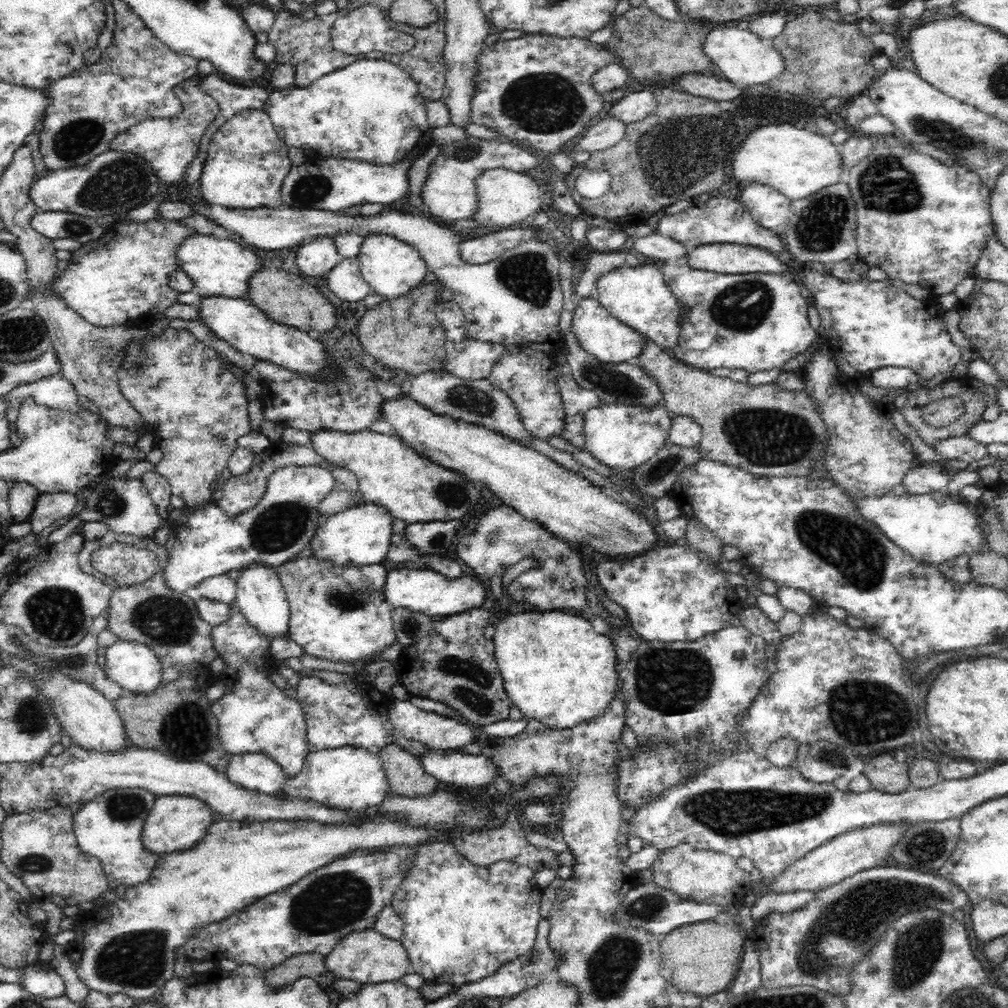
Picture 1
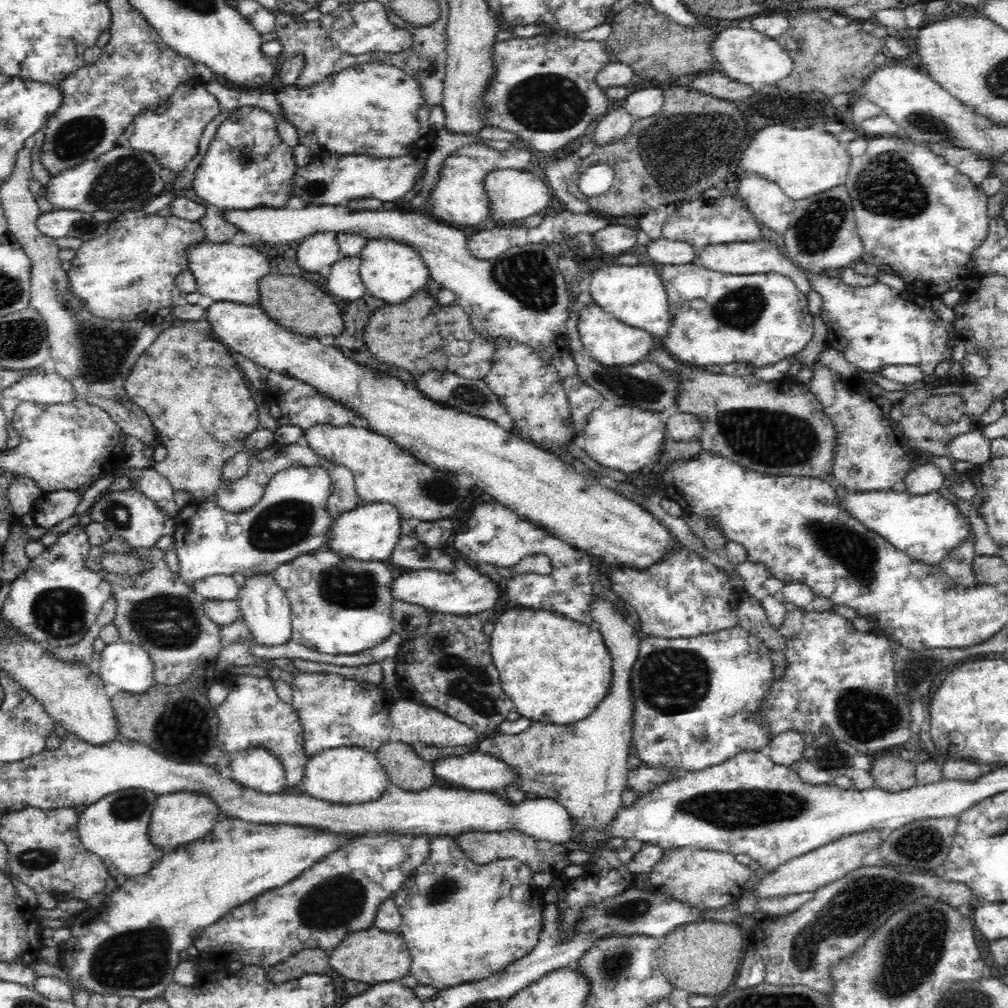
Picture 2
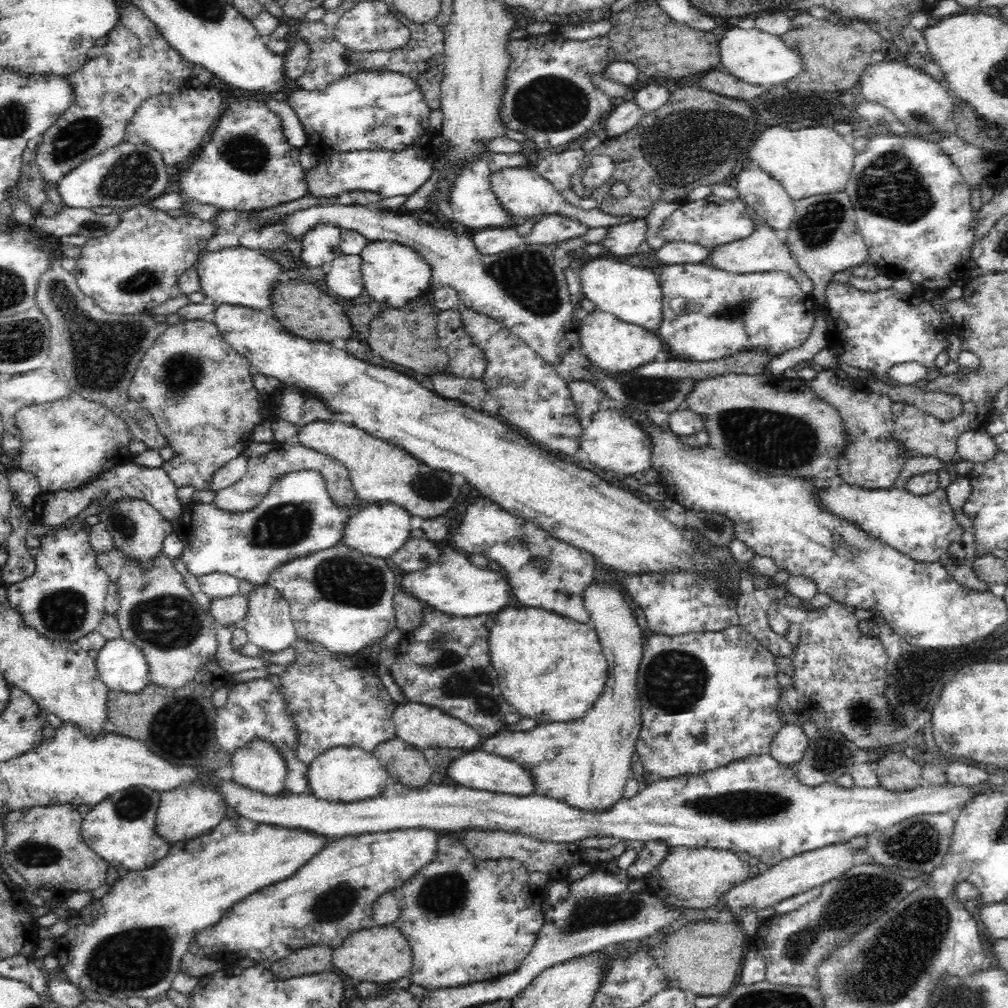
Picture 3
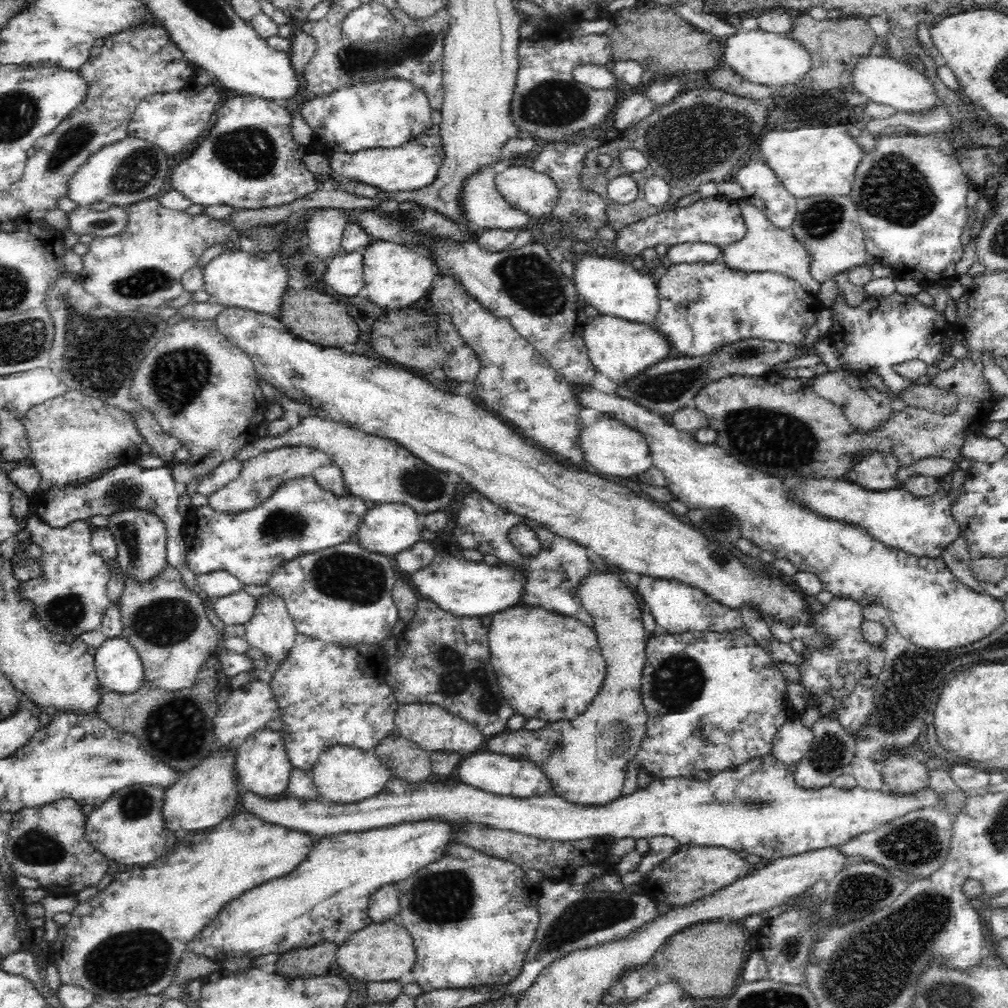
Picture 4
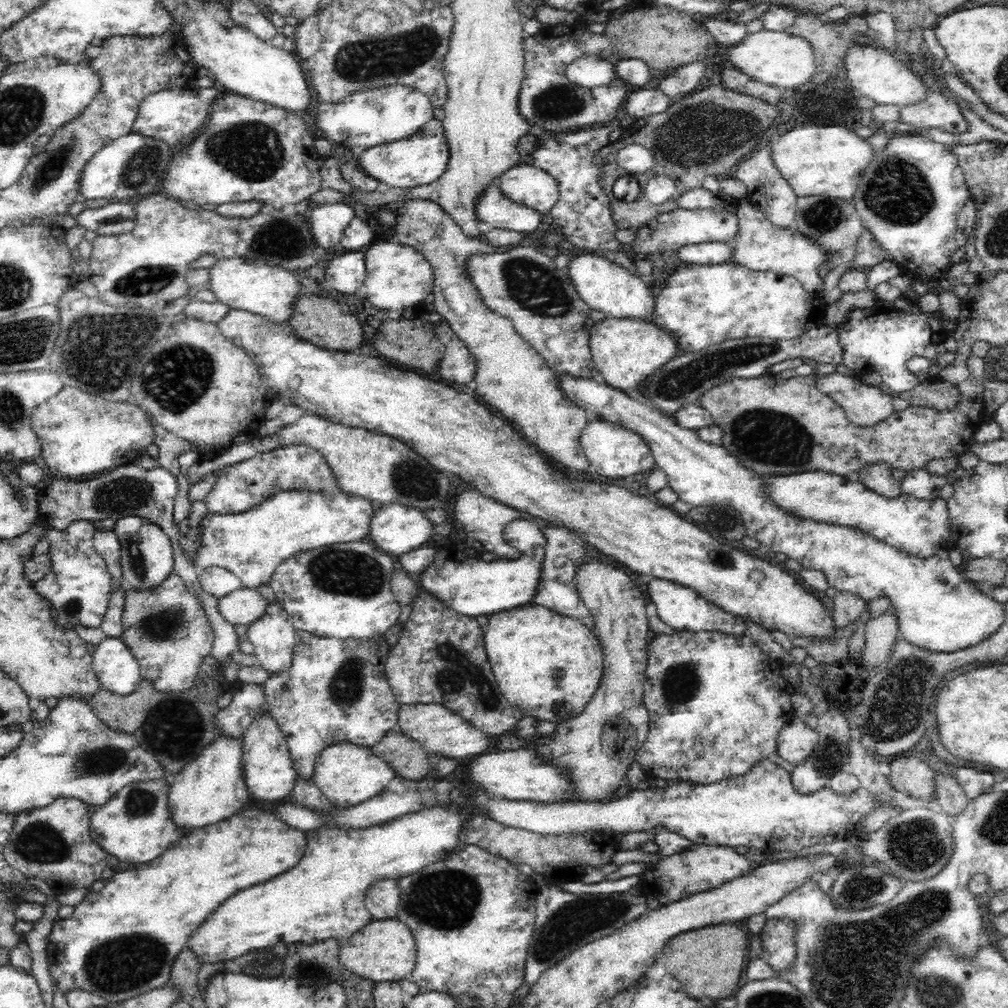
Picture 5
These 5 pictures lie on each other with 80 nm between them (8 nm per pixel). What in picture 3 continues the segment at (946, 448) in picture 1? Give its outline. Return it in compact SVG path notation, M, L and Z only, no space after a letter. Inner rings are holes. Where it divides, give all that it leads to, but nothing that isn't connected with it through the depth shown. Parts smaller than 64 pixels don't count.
M984 427L967 430L958 438L958 456L962 460L971 460L974 463L990 462L1000 451L994 440L995 437L990 436Z

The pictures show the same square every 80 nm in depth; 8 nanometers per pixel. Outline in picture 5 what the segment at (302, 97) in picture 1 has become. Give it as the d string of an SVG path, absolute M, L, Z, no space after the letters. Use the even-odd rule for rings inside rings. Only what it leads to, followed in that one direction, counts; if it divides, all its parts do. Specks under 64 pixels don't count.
M404 86L370 93L355 93L341 104L319 103L315 124L325 133L324 139L333 141L344 149L362 151L416 134L426 122L432 120L434 110L434 105L426 94Z

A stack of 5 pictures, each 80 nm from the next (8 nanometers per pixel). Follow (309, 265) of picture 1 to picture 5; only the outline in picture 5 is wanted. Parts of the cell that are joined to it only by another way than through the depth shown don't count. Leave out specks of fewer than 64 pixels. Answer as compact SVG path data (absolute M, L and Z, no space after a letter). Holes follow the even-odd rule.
M347 202L320 203L311 206L308 217L318 246L336 253L343 230L354 218L354 208Z

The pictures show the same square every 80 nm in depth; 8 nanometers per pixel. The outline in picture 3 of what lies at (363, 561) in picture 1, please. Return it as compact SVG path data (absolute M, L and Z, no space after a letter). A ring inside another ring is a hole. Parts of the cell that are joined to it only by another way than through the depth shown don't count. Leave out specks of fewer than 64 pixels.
M394 503L365 504L358 514L354 514L344 530L343 544L358 550L361 554L374 557L390 557L412 539L412 514L403 506Z

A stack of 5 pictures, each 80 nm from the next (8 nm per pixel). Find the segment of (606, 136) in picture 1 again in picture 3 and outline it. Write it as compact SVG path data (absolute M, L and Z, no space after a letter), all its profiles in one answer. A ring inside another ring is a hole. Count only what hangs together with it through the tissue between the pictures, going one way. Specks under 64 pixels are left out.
M632 97L632 100L622 102L620 106L611 110L606 119L606 136L608 139L615 139L622 134L626 134L628 130L631 130L640 122L644 115L644 109L640 107L634 97Z

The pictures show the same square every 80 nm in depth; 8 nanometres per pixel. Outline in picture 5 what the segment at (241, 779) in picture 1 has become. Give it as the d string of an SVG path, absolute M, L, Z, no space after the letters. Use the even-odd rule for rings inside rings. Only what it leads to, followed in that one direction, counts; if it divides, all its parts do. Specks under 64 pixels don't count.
M269 710L256 713L242 735L244 737L244 754L242 756L244 777L246 777L246 786L250 794L260 800L266 800L266 802L289 800L292 790L296 786L298 773L279 722L272 717Z

